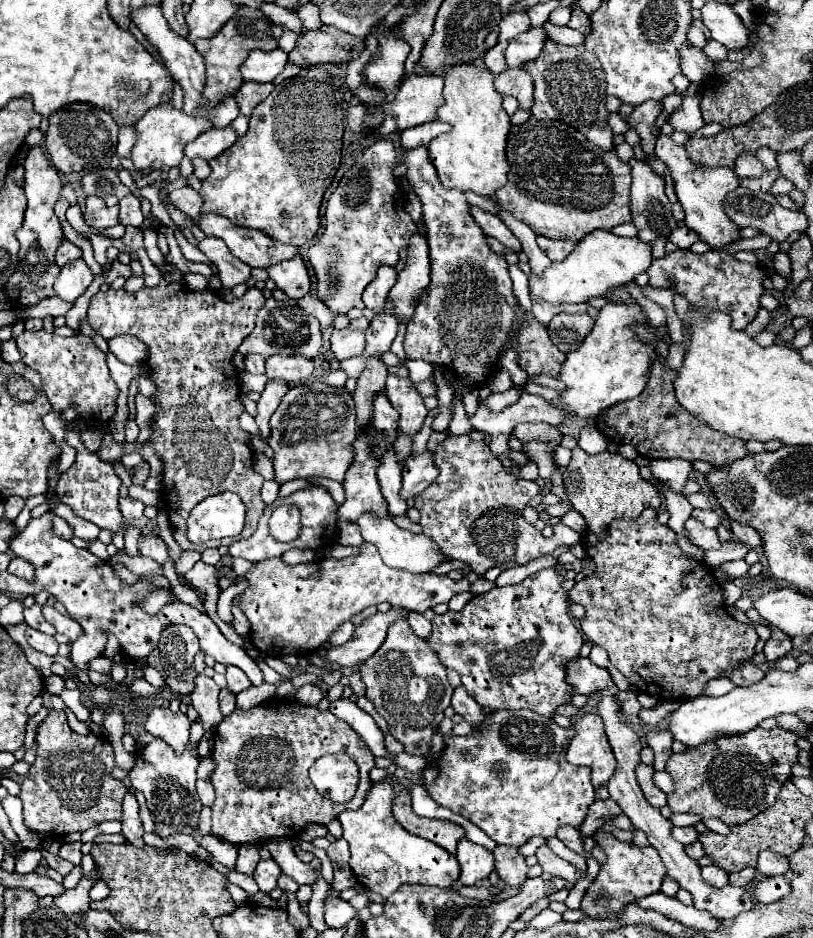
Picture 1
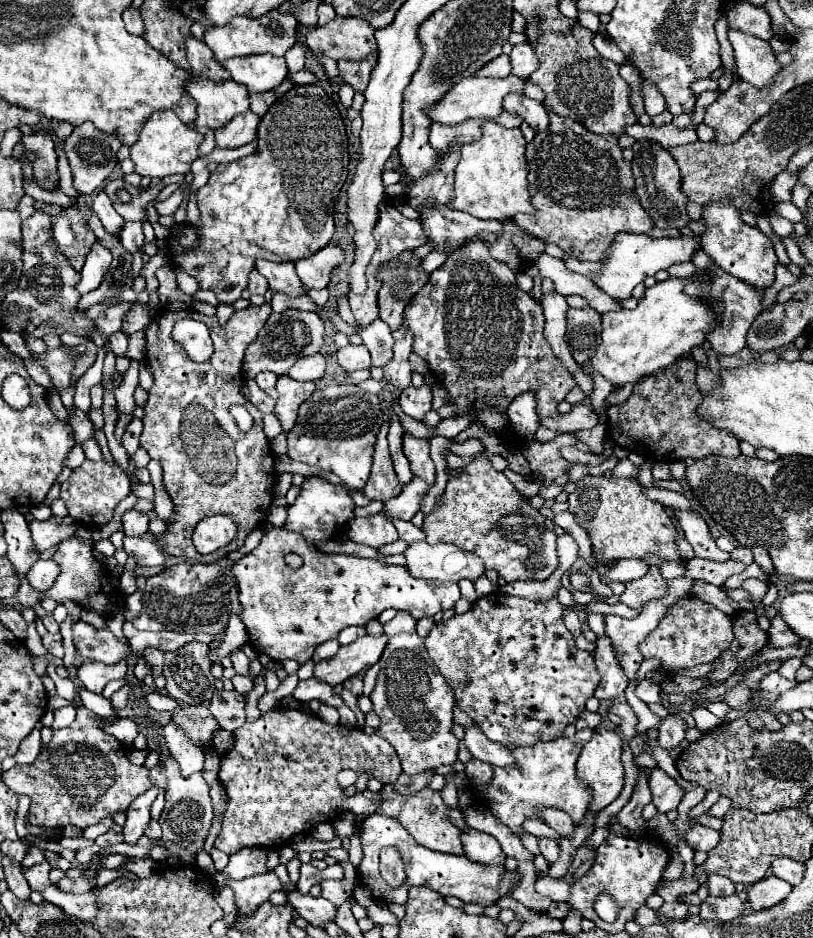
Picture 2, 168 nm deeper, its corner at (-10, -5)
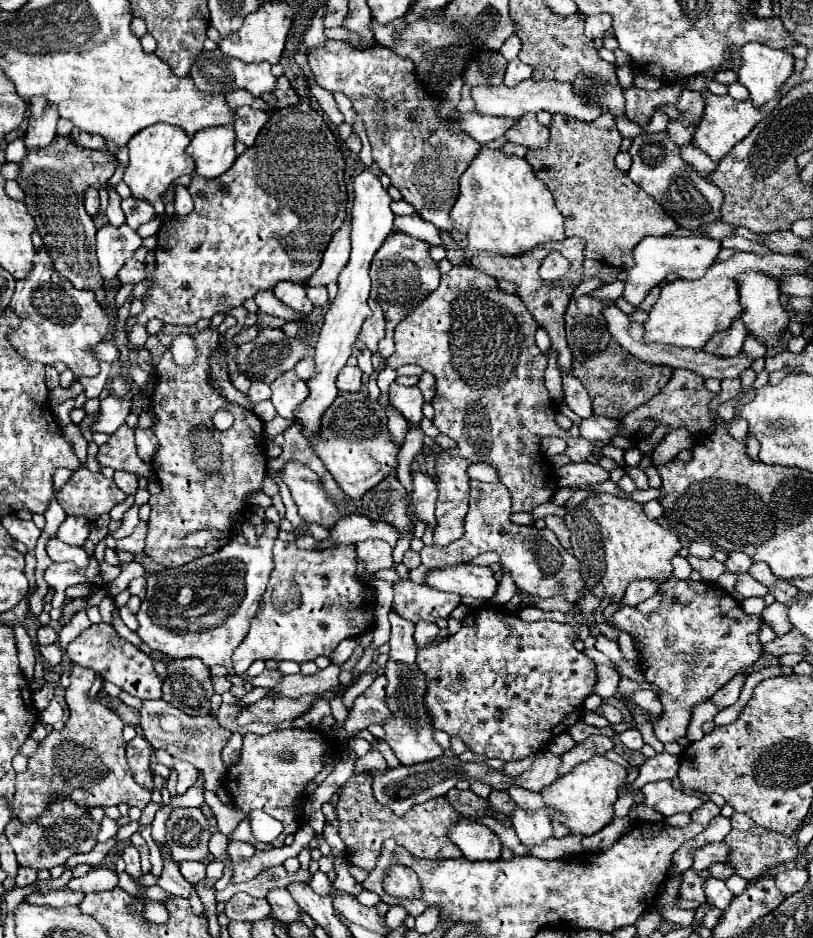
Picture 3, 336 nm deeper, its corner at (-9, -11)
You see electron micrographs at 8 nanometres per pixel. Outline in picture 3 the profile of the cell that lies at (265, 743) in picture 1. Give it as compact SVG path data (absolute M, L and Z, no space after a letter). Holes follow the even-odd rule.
M287 728L281 732L271 732L265 736L259 734L245 734L243 736L243 748L241 748L241 758L235 766L227 770L225 776L225 790L237 804L237 808L243 814L249 814L251 810L263 810L269 812L275 820L283 824L283 832L269 844L255 840L251 834L251 824L249 818L245 818L237 830L229 836L229 840L243 840L253 844L257 850L273 850L283 846L283 840L287 834L297 832L297 812L295 804L305 796L305 786L309 780L313 780L325 766L325 756L333 752L333 744L317 730L297 730L297 728ZM281 752L293 752L295 758L291 762L285 762L279 758Z

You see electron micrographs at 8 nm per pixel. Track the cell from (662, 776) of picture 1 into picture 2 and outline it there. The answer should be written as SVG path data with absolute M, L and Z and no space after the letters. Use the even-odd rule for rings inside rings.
M648 730L647 736L649 738L649 747L657 762L657 767L666 772L673 779L679 776L678 769L676 768L675 760L671 758L669 753L660 748L657 743L658 730Z

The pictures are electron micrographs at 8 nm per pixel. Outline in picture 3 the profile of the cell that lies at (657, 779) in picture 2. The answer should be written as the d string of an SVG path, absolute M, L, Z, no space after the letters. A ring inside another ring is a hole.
M669 780L645 784L641 790L645 794L645 804L655 808L663 816L673 816L677 812L689 814L703 804L699 796L689 796L683 790L675 790Z

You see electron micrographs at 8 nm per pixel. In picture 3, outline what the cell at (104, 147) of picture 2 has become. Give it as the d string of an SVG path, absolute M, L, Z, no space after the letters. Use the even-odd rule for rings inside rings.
M97 190L85 192L85 210L91 218L95 218L99 214L99 194L97 194Z

